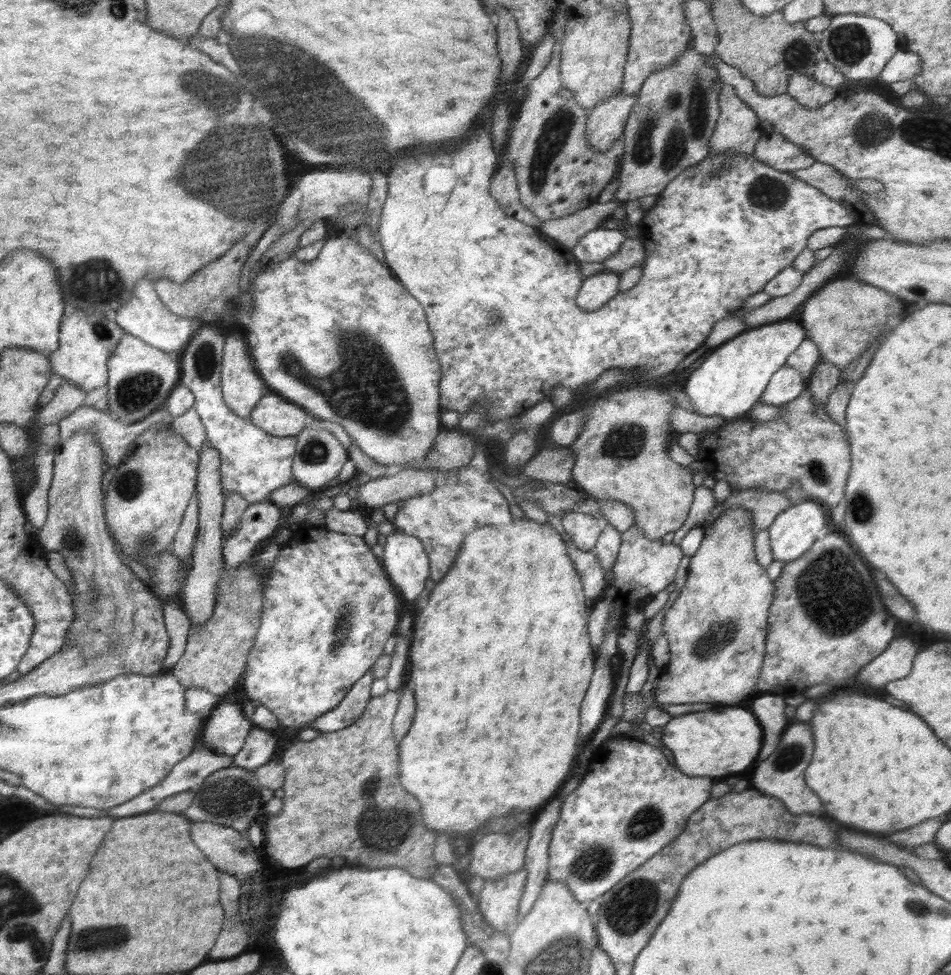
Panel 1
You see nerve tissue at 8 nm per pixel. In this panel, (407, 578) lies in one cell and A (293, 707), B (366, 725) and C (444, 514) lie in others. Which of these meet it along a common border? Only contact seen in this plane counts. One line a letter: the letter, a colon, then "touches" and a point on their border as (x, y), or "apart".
A: touches (390, 581)
B: apart
C: touches (421, 544)

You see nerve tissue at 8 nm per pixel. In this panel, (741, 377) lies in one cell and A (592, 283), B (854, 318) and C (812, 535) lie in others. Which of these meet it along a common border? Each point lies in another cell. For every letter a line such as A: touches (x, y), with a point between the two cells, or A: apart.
A: apart
B: touches (803, 328)
C: apart

